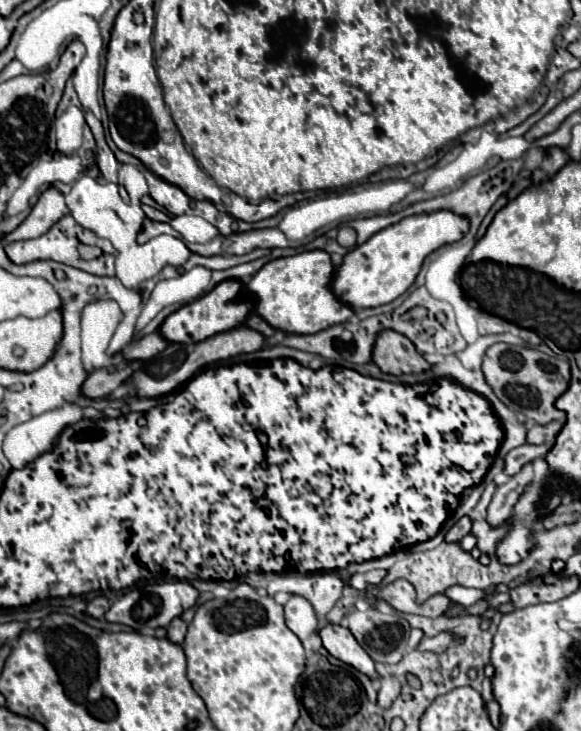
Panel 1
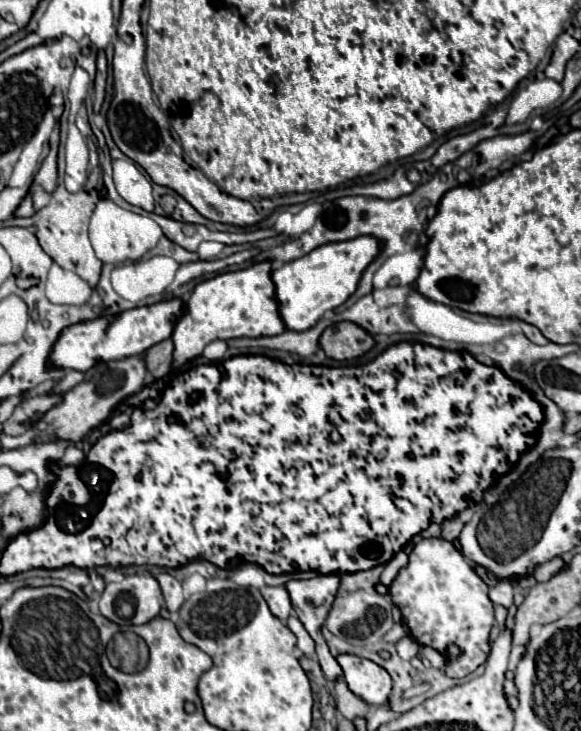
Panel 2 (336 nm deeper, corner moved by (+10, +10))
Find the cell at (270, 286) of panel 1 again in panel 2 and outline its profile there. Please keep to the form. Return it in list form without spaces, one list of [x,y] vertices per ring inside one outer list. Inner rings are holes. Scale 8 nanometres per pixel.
[[[261,261],[245,269],[215,275],[193,289],[187,309],[173,331],[173,367],[201,355],[203,347],[215,339],[233,337],[267,337],[285,331],[285,323],[277,309],[275,285],[271,279],[271,261]]]

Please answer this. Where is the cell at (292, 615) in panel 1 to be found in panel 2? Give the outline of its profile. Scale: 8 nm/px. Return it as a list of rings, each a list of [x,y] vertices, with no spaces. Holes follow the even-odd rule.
[[[261,587],[261,595],[265,597],[271,613],[275,617],[279,617],[281,621],[287,621],[289,613],[291,613],[291,601],[289,601],[289,593],[285,587]]]

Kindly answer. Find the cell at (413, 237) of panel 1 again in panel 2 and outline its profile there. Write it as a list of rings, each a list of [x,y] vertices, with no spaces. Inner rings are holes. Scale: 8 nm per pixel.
[[[357,237],[357,241],[337,241],[333,245],[321,245],[297,261],[285,263],[281,269],[273,271],[271,279],[275,283],[275,297],[279,301],[279,313],[285,327],[291,331],[305,331],[313,327],[325,311],[343,305],[357,289],[361,273],[369,267],[369,261],[377,257],[377,241],[373,237]]]

